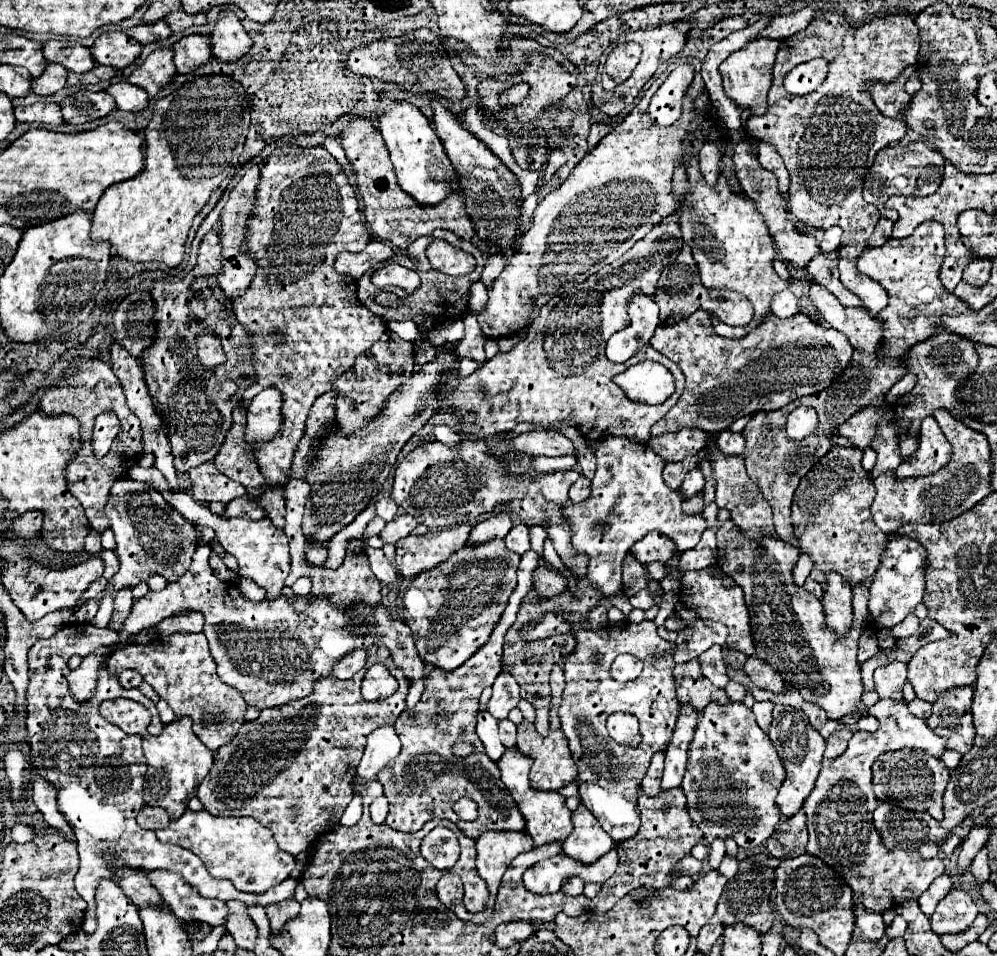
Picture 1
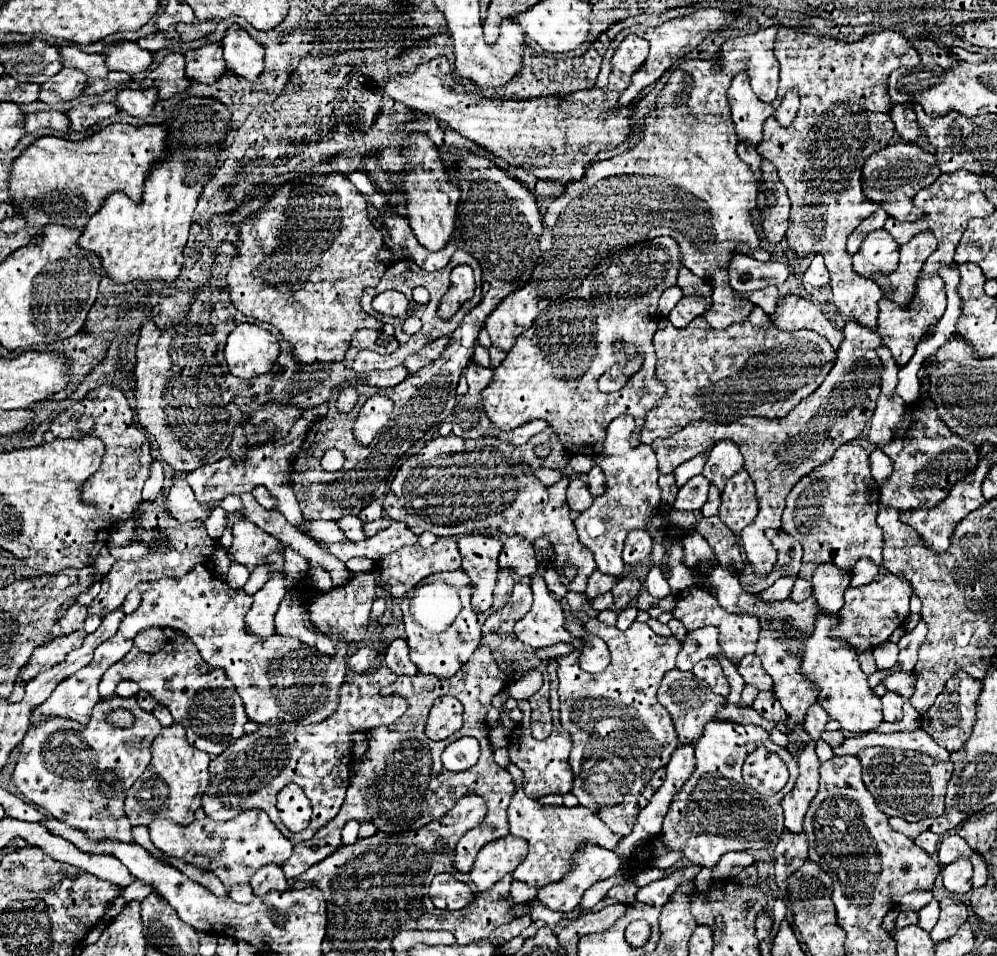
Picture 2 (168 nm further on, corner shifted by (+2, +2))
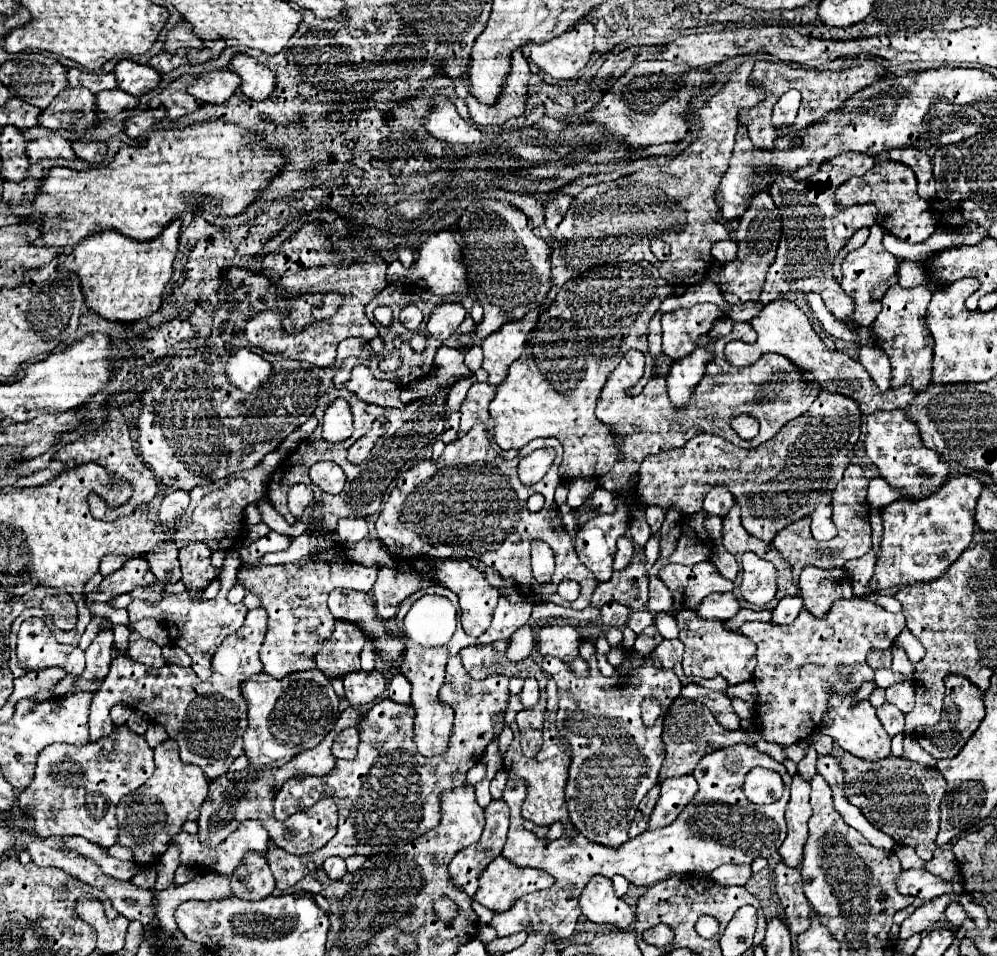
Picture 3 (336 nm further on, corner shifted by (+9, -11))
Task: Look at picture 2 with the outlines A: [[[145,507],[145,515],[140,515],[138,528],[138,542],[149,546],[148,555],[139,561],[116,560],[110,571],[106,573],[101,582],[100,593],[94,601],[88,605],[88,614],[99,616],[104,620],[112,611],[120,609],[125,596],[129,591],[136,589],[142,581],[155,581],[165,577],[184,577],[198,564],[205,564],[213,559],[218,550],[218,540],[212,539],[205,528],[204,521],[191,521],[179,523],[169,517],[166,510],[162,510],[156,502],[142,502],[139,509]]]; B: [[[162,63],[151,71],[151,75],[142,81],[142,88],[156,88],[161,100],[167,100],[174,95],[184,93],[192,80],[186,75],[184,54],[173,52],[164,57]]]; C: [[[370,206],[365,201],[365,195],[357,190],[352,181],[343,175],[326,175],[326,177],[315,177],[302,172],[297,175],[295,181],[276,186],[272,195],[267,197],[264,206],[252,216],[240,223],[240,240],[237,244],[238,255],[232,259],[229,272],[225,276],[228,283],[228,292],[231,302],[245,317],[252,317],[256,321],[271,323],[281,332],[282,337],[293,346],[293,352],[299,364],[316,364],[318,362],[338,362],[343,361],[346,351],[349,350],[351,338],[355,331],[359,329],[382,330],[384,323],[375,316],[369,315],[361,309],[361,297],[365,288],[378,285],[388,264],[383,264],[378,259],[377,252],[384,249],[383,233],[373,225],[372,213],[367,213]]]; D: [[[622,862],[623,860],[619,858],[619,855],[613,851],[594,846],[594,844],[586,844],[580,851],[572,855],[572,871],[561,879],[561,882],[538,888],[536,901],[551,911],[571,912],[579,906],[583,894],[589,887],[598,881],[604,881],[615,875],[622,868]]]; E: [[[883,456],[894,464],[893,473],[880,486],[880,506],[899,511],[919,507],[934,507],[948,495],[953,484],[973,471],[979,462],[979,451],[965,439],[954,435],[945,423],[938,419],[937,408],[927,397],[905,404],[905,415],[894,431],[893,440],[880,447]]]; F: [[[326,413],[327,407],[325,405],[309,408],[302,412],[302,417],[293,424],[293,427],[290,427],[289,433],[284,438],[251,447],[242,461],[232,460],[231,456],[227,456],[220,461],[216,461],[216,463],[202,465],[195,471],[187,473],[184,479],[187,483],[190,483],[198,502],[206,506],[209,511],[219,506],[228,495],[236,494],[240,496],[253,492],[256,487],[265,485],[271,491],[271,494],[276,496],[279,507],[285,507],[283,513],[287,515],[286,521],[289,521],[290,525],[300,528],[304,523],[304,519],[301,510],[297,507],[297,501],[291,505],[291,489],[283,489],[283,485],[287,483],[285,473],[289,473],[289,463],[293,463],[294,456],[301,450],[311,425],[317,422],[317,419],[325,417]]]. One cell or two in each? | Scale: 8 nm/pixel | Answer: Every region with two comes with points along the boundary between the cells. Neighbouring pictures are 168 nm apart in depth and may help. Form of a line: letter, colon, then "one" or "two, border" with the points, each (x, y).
A: one
B: one
C: one
D: one
E: one
F: one

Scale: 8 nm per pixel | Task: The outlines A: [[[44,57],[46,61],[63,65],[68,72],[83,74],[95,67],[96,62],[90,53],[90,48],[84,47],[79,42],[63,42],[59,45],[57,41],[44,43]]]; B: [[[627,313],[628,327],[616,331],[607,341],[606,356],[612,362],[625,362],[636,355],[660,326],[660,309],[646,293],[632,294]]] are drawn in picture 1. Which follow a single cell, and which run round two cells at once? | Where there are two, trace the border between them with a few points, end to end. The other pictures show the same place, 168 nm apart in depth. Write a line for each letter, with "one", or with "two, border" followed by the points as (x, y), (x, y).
A: one
B: one

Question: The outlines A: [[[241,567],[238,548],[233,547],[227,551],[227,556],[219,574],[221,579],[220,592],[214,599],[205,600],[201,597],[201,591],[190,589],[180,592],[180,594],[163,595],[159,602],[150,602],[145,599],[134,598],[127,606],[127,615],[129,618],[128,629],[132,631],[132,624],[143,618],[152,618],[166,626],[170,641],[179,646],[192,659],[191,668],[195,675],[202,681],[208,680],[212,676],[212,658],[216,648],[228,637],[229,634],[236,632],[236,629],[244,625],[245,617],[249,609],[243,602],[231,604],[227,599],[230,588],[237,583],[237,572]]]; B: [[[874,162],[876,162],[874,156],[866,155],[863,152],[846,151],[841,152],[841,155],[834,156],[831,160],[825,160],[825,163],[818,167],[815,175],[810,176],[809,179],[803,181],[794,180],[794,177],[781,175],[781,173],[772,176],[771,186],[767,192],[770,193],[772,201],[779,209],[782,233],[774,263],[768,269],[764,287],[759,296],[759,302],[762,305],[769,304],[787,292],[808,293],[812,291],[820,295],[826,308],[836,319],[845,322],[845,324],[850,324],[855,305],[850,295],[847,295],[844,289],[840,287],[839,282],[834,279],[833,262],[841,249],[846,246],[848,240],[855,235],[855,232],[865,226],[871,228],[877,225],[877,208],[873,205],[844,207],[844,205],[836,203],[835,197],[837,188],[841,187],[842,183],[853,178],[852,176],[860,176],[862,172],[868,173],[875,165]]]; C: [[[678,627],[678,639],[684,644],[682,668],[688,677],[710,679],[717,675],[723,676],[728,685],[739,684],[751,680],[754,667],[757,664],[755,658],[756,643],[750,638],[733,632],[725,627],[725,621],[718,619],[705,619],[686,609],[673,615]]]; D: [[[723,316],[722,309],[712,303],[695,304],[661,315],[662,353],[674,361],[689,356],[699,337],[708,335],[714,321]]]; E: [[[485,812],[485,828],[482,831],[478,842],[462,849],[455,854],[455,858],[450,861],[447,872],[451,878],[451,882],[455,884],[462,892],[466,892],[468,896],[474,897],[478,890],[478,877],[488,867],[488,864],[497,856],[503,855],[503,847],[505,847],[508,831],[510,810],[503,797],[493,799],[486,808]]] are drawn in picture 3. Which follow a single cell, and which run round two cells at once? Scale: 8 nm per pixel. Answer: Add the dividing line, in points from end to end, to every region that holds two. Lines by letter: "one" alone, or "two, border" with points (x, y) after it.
A: one
B: one
C: one
D: one
E: one

